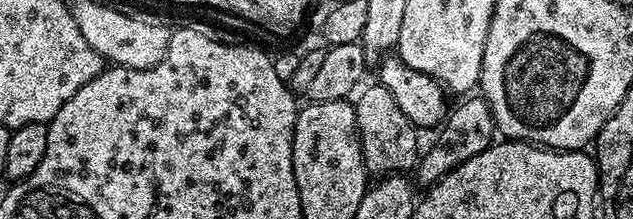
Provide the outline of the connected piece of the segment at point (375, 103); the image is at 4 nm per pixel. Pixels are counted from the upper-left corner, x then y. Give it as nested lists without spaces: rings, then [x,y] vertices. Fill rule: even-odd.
[[[380,85],[368,87],[366,86],[355,99],[357,136],[361,142],[361,156],[366,172],[373,177],[412,172],[419,160],[418,128],[414,127],[407,113],[399,109],[395,97],[387,88]]]

